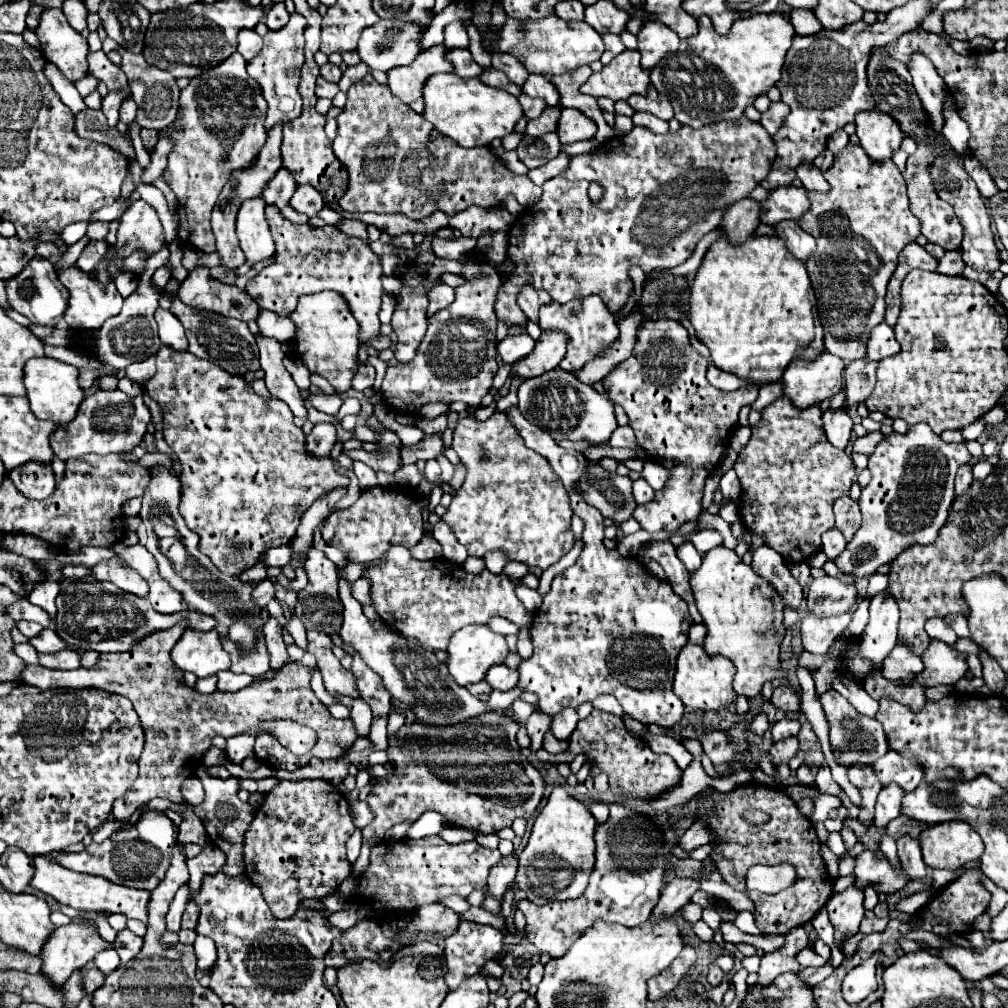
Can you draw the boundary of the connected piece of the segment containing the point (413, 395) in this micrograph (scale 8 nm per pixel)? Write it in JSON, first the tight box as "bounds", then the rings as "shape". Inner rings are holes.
{"bounds":[382,251,502,413],"shape":[[[472,251],[466,257],[460,257],[464,263],[462,275],[468,279],[466,285],[456,289],[456,301],[434,313],[428,319],[428,331],[418,347],[414,361],[390,365],[382,381],[382,399],[390,407],[396,407],[398,413],[412,413],[408,407],[420,409],[428,403],[452,403],[464,401],[468,405],[480,405],[480,399],[492,387],[492,379],[498,371],[496,365],[496,293],[502,285],[500,271],[494,269],[486,255]],[[468,323],[476,327],[476,341],[460,333],[460,325]],[[452,353],[470,353],[470,363],[454,363]]]}

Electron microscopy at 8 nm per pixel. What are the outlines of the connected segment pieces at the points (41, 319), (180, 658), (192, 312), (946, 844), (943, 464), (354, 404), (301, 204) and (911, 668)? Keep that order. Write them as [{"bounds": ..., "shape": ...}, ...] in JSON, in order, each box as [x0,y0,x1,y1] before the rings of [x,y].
[{"bounds":[6,259,70,327],"shape":[[[38,259],[38,269],[32,261],[32,265],[28,265],[18,277],[12,277],[10,281],[6,281],[6,293],[8,293],[8,303],[10,307],[14,307],[18,313],[26,315],[32,323],[36,325],[50,325],[54,327],[66,311],[68,305],[68,297],[70,293],[66,291],[66,287],[58,281],[56,269],[50,265],[48,259]]]},{"bounds":[170,629,230,677],"shape":[[[186,629],[184,635],[178,639],[178,643],[172,647],[170,657],[172,657],[172,661],[176,663],[178,669],[190,671],[196,677],[208,677],[208,675],[214,675],[222,669],[230,669],[230,657],[222,649],[222,643],[220,643],[220,637],[218,637],[216,631],[200,633],[200,631],[194,631],[194,629]]]},{"bounds":[170,297,260,375],"shape":[[[178,297],[172,299],[170,311],[182,321],[182,325],[184,325],[184,329],[188,333],[190,351],[196,357],[208,359],[208,361],[220,365],[222,369],[226,369],[230,373],[238,373],[238,375],[244,375],[246,371],[256,371],[260,367],[256,337],[250,333],[250,329],[248,329],[248,325],[244,321],[224,317],[220,313],[208,313],[208,311],[194,309],[194,307],[182,303]]]},{"bounds":[918,821,984,871],"shape":[[[950,821],[930,825],[918,837],[922,845],[924,863],[932,869],[956,871],[968,861],[980,859],[984,845],[982,839],[964,821]]]},{"bounds":[834,423,970,579],"shape":[[[920,423],[920,425],[910,425],[908,433],[898,435],[890,433],[884,437],[874,453],[870,455],[868,467],[872,471],[870,483],[862,489],[860,495],[860,511],[862,511],[862,525],[854,533],[852,541],[846,545],[846,549],[834,559],[836,567],[844,573],[850,575],[852,579],[862,579],[870,577],[874,571],[878,571],[880,565],[894,561],[902,551],[906,551],[912,545],[930,545],[936,541],[940,527],[946,523],[948,509],[954,501],[954,477],[956,471],[970,463],[970,451],[966,449],[964,443],[946,443],[936,435],[930,425]]]},{"bounds":[336,397,361,424],"shape":[[[353,397],[344,399],[340,411],[338,412],[338,415],[336,415],[338,423],[341,424],[341,419],[344,416],[351,414],[352,411],[357,411],[357,409],[358,411],[361,410],[361,405],[358,399]]]},{"bounds":[290,185,326,217],"shape":[[[300,185],[296,189],[296,193],[292,195],[290,199],[290,205],[292,209],[296,209],[298,213],[304,213],[308,217],[316,217],[318,211],[326,205],[324,203],[324,197],[310,185]]]},{"bounds":[882,643,922,681],"shape":[[[898,643],[890,655],[884,659],[884,667],[882,673],[886,673],[886,677],[890,677],[892,681],[910,681],[910,677],[914,677],[914,673],[922,671],[922,659],[920,655],[916,655],[910,645],[906,643]]]}]

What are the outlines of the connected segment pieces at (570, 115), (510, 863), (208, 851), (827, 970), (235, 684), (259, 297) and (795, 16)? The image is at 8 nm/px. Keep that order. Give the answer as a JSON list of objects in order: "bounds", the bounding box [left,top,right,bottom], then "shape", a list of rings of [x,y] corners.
[{"bounds":[558,109,596,145],"shape":[[[562,109],[558,119],[558,137],[562,145],[592,139],[596,133],[596,123],[586,115],[578,113],[578,109]]]},{"bounds":[486,855,518,901],"shape":[[[510,855],[510,857],[504,857],[494,869],[490,869],[486,893],[500,901],[502,895],[504,895],[504,891],[506,891],[506,887],[514,881],[516,867],[518,867],[518,859],[514,855]]]},{"bounds":[188,847,226,895],"shape":[[[204,847],[204,851],[192,859],[188,859],[188,871],[190,871],[190,887],[192,895],[198,891],[198,885],[202,883],[202,877],[206,873],[216,873],[226,863],[226,855],[218,851],[218,847]]]},{"bounds":[800,961,834,987],"shape":[[[826,961],[826,963],[824,963],[824,965],[820,965],[820,967],[802,969],[802,971],[800,971],[800,977],[802,977],[802,981],[804,981],[806,985],[814,987],[814,985],[818,985],[820,981],[824,981],[832,971],[834,971],[834,965],[832,965],[830,961]]]},{"bounds":[218,671,254,693],"shape":[[[222,671],[218,677],[218,691],[224,693],[232,693],[232,691],[240,691],[242,687],[250,685],[254,679],[250,675],[236,675],[232,671]]]},{"bounds":[246,205,382,341],"shape":[[[274,205],[266,207],[266,221],[276,241],[274,263],[264,267],[246,285],[248,295],[258,303],[258,307],[286,317],[294,311],[298,297],[330,289],[346,299],[352,315],[360,323],[360,341],[374,339],[380,333],[378,311],[382,305],[382,265],[380,257],[370,249],[370,245],[358,237],[346,235],[338,227],[324,225],[316,229],[310,225],[292,223],[284,219]]]},{"bounds":[790,9,822,35],"shape":[[[792,9],[790,23],[800,35],[812,35],[814,31],[818,33],[822,29],[822,23],[816,19],[816,15],[810,9]]]}]

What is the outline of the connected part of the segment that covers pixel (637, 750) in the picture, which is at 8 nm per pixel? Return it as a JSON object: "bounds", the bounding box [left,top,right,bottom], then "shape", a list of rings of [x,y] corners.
{"bounds":[568,709,682,797],"shape":[[[594,709],[586,719],[578,721],[568,743],[570,743],[568,755],[576,755],[578,751],[584,751],[588,757],[594,757],[592,771],[596,775],[600,771],[608,773],[610,787],[616,795],[654,797],[680,783],[682,771],[676,765],[676,761],[670,755],[654,753],[642,737],[632,737],[630,733],[626,733],[621,717]]]}

